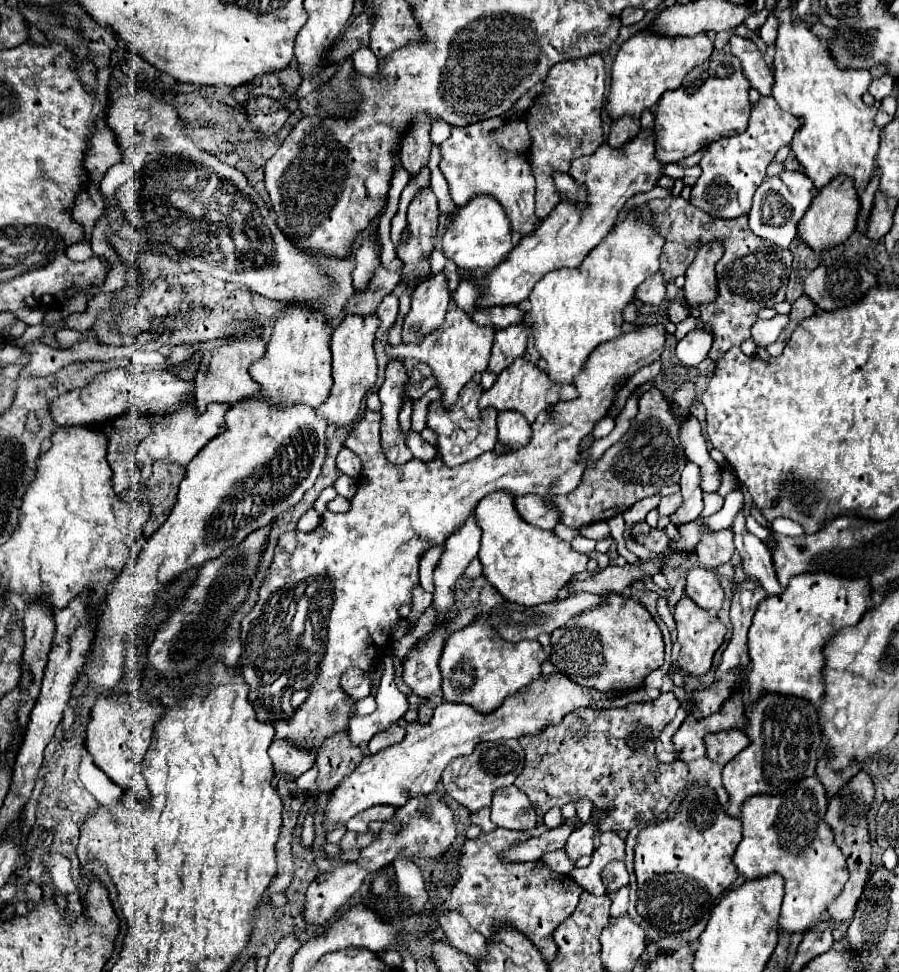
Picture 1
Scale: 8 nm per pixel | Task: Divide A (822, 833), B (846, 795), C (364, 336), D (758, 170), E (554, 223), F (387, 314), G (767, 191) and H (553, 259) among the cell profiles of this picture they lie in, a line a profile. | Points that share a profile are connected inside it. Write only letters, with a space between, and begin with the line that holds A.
A
B
C
D
E H
F
G

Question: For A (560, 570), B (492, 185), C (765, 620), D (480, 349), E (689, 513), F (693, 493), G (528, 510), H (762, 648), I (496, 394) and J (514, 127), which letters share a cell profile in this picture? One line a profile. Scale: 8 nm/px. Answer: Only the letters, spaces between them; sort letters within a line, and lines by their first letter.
A
B J
C H
D
E F
G
I

